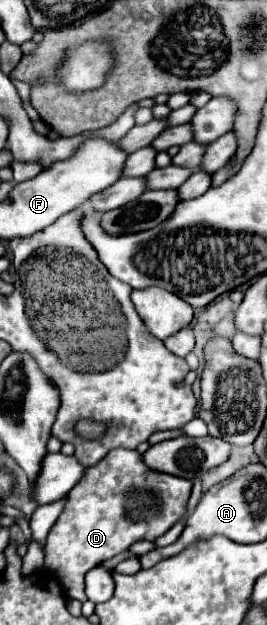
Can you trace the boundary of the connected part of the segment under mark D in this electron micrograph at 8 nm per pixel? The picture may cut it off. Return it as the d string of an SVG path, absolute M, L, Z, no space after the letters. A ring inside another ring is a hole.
M126 448L110 450L96 466L86 468L80 482L68 492L64 510L62 510L60 518L56 520L56 524L52 526L46 546L44 546L44 552L46 552L44 566L50 568L52 572L56 572L68 598L86 602L86 572L90 568L102 564L104 560L108 560L120 552L126 552L130 548L130 544L136 540L152 542L158 536L162 536L164 532L168 532L180 520L180 516L186 512L186 502L190 498L190 490L192 490L192 482L186 478L148 470L146 464L142 464L142 458L136 450L126 450Z

